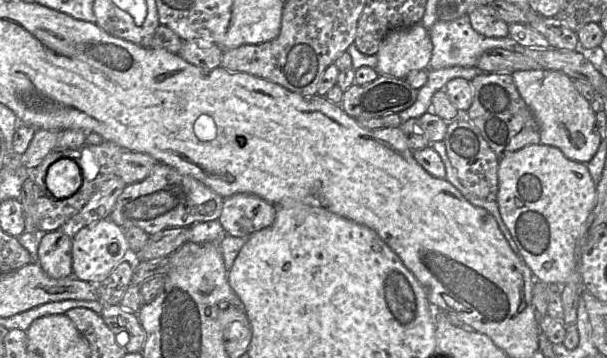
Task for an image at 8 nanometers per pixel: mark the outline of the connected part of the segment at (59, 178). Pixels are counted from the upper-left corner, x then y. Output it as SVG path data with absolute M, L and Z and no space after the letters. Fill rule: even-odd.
M70 158L56 160L48 168L45 184L53 197L68 198L81 186L82 176L77 163Z

